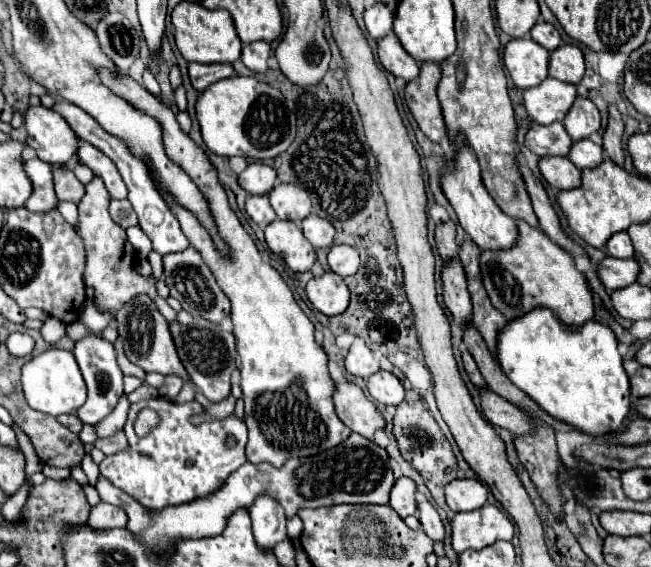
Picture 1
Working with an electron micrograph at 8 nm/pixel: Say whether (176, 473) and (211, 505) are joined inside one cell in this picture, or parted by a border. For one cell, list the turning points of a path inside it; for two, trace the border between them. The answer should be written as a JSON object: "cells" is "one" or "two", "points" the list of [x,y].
{"cells":"two","points":[[159,511],[214,494],[214,492],[222,488],[226,480],[234,472]]}

